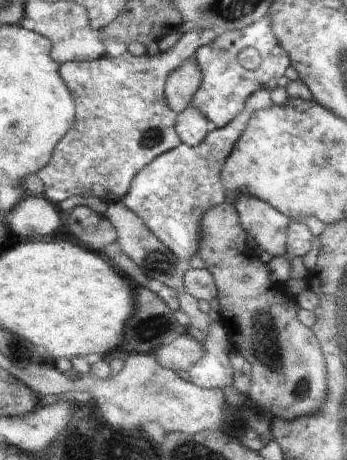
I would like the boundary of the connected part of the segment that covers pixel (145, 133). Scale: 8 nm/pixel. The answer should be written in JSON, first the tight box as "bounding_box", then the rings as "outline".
{"bounding_box":[36,30,216,205],"outline":[[[194,30],[182,35],[171,50],[155,55],[136,56],[130,52],[136,59],[98,58],[87,62],[64,62],[64,81],[68,81],[68,85],[76,89],[76,97],[80,97],[80,125],[76,125],[72,133],[66,133],[64,141],[59,141],[60,149],[56,149],[56,157],[51,157],[52,165],[36,174],[45,185],[43,196],[55,205],[72,195],[84,198],[92,195],[108,204],[122,200],[141,170],[182,143],[176,129],[178,114],[167,101],[166,83],[170,73],[194,58],[198,49],[211,44],[216,38],[214,30]]]}

